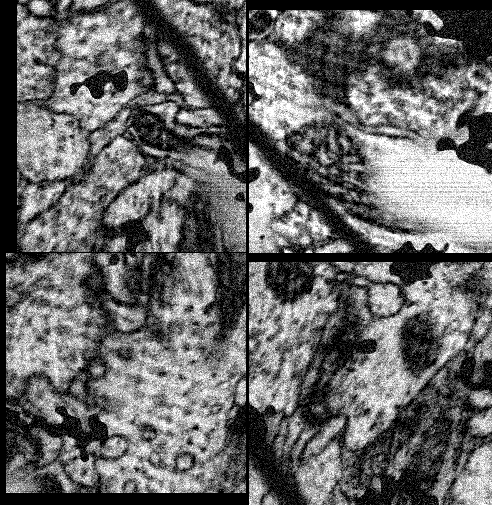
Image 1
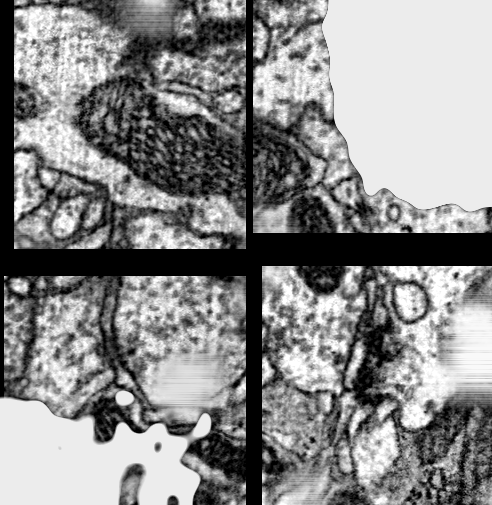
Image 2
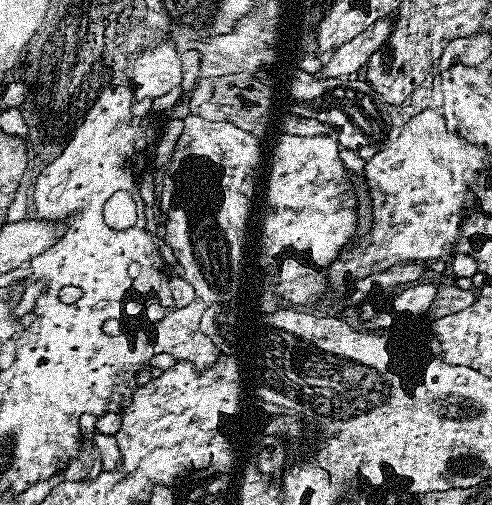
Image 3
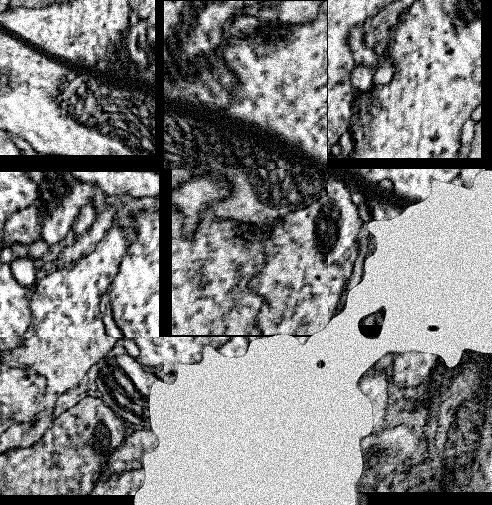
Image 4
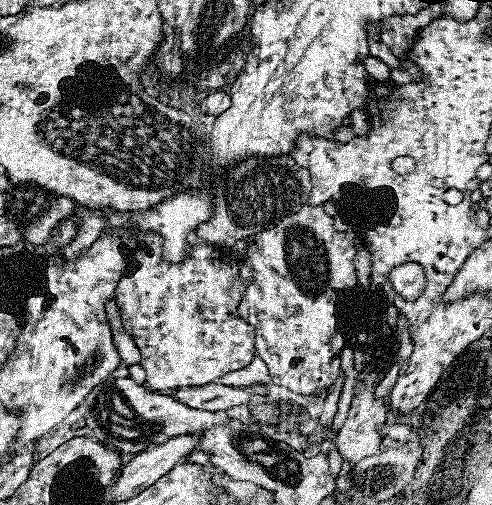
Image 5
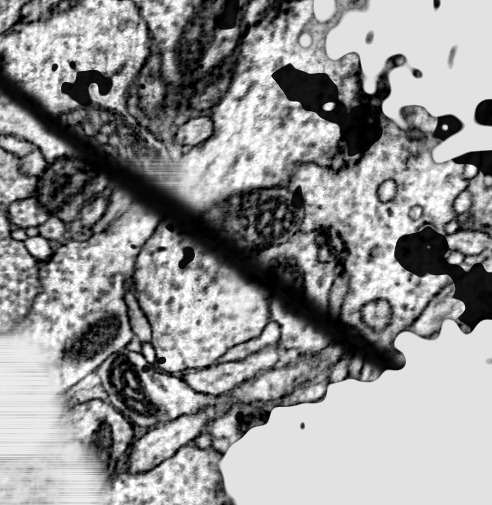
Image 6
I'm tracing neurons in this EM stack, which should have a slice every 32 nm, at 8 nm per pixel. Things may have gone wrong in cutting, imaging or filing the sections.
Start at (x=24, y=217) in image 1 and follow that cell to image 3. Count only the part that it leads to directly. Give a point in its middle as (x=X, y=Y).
(x=465, y=51)

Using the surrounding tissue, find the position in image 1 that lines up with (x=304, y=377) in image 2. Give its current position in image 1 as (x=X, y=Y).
(x=259, y=400)

